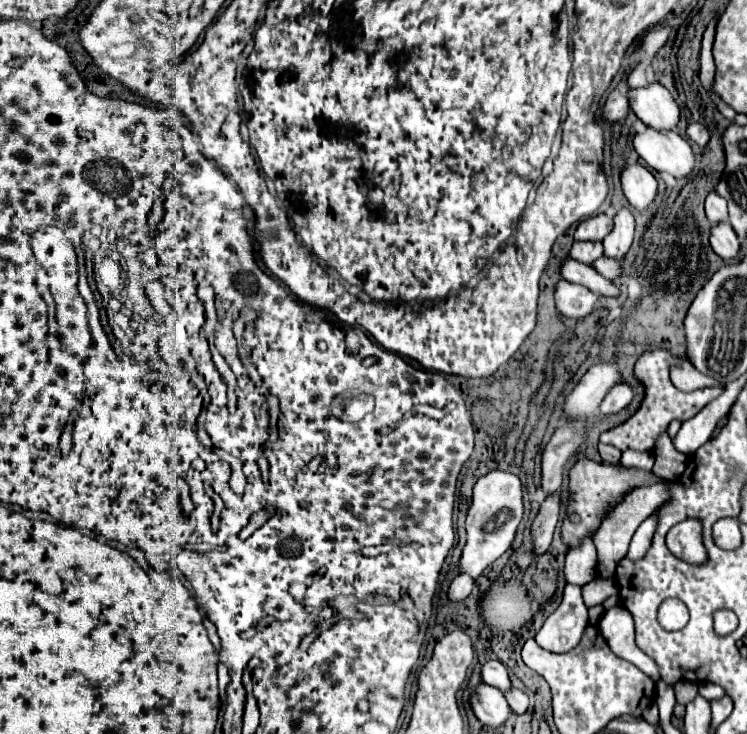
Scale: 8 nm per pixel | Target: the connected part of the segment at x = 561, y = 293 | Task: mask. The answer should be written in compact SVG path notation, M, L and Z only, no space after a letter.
M566 280L558 282L556 288L556 308L566 318L586 318L592 314L598 296L580 288L578 284L568 284Z

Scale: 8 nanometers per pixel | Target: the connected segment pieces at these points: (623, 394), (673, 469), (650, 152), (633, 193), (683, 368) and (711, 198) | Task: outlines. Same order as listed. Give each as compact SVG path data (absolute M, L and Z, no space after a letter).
M616 384L616 388L612 388L612 392L608 392L608 396L602 400L600 412L602 412L602 414L620 412L620 410L626 408L632 400L634 400L634 390L632 390L632 386L628 386L628 384Z
M664 432L664 436L660 436L658 440L658 446L656 446L656 462L654 462L654 470L656 476L664 478L664 480L676 480L684 468L686 468L686 462L688 462L688 456L684 454L672 454L674 452L674 446L668 438L668 434Z
M648 128L646 132L634 136L634 148L656 172L668 172L674 178L688 178L694 172L694 150L676 132L656 132Z
M632 164L622 170L622 190L630 206L634 206L638 212L644 212L654 204L658 182L648 168L642 164Z
M680 360L680 364L676 368L672 368L670 378L672 378L672 384L684 392L690 392L696 388L706 388L706 386L722 385L719 380L700 374L688 360Z
M710 192L706 198L706 216L710 220L712 226L720 224L720 222L728 222L728 208L726 208L726 200L720 198L716 192Z

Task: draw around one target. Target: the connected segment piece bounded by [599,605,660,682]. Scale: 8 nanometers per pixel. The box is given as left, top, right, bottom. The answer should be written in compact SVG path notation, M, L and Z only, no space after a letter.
M616 605L606 610L599 629L616 656L634 664L654 682L660 680L657 664L636 646L634 620L624 606Z

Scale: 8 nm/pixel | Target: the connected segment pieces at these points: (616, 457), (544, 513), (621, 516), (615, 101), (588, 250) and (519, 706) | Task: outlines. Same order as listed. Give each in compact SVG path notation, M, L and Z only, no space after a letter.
M598 444L598 450L600 450L600 456L606 464L618 464L620 462L620 456L622 452L618 448L612 448L612 446L606 446L606 444Z
M554 492L554 494L550 494L550 496L544 500L544 504L542 504L542 508L540 508L540 512L538 512L538 516L536 516L534 524L532 524L534 552L536 552L536 554L542 554L542 552L548 550L548 546L550 546L550 542L552 542L554 528L556 528L556 524L558 524L560 506L562 506L560 492Z
M658 482L658 484L652 484L652 486L644 486L644 488L634 488L632 492L628 492L628 496L624 496L624 500L602 522L602 526L598 528L598 532L592 538L594 544L596 544L597 567L601 578L611 578L615 574L618 562L628 552L630 538L632 538L634 530L638 528L638 524L642 520L646 520L650 514L654 514L660 508L660 504L670 500L670 484L672 482Z
M612 90L608 94L608 100L604 104L604 118L610 122L618 122L624 120L630 112L630 104L628 104L628 94L622 90Z
M574 242L572 250L570 250L570 256L582 264L592 264L602 254L604 254L602 244L590 244L590 242Z
M512 688L512 690L510 690L510 692L506 692L504 696L506 696L508 704L512 706L512 710L514 710L516 714L524 714L524 712L528 710L528 696L526 696L522 690Z

